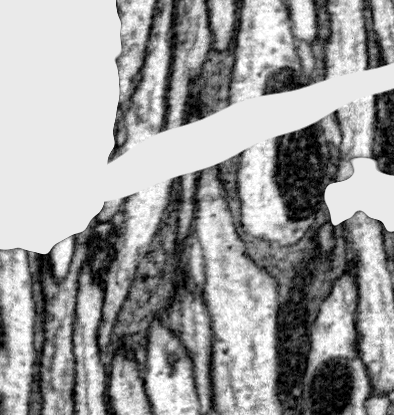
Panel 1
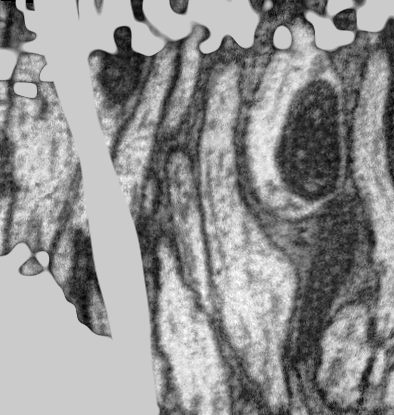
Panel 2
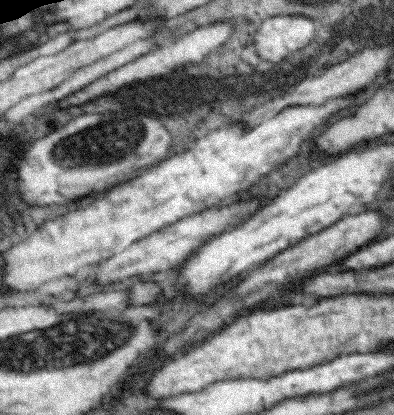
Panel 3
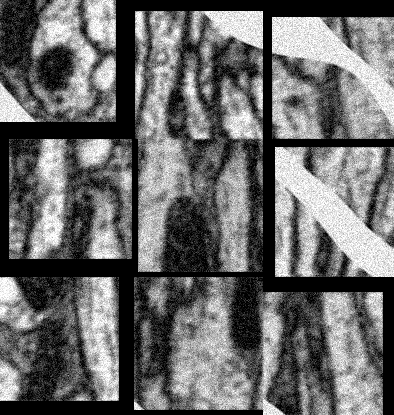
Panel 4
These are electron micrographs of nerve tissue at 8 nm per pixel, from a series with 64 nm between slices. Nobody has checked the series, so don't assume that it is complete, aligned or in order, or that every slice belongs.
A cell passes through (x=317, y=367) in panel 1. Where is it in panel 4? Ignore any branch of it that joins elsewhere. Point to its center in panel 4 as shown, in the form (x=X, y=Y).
(x=63, y=59)

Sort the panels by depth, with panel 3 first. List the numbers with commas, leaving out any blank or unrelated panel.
3, 2, 4, 1

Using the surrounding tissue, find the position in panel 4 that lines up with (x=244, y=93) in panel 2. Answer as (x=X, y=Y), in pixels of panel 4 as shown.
(x=126, y=191)

